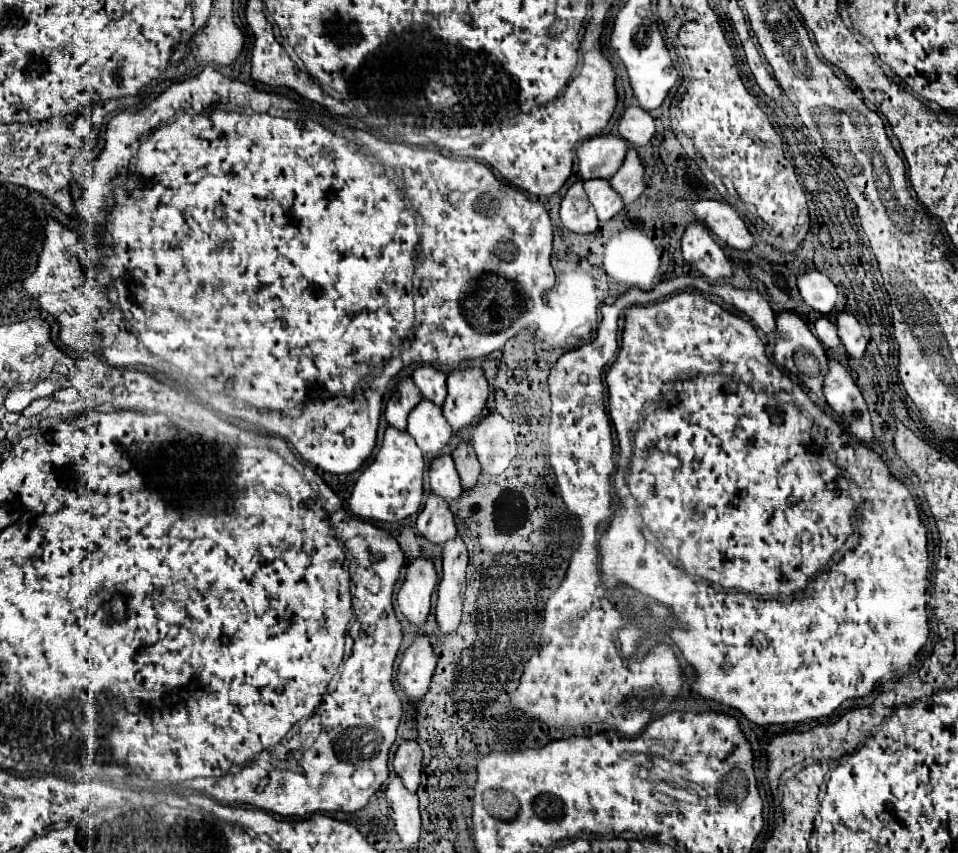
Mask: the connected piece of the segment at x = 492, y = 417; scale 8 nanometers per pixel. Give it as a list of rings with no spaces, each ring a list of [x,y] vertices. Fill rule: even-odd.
[[[489,412],[475,424],[473,446],[487,474],[501,474],[517,452],[513,428],[499,412]]]

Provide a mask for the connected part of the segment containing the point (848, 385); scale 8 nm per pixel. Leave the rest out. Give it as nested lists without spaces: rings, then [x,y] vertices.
[[[837,360],[827,362],[827,374],[823,382],[823,396],[833,412],[839,416],[843,428],[861,442],[873,440],[871,416],[867,404],[853,382],[851,374]]]

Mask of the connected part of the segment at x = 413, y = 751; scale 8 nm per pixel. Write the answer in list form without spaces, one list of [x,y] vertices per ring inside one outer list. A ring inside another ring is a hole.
[[[405,740],[395,756],[393,756],[393,770],[399,778],[403,778],[403,784],[409,790],[417,790],[419,778],[421,778],[421,746],[417,740]]]

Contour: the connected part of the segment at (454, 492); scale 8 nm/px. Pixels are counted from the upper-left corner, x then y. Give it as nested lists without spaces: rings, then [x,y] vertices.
[[[441,454],[433,458],[431,468],[429,468],[429,480],[431,480],[431,490],[439,496],[443,496],[447,502],[455,500],[461,496],[461,480],[455,470],[451,454]]]

